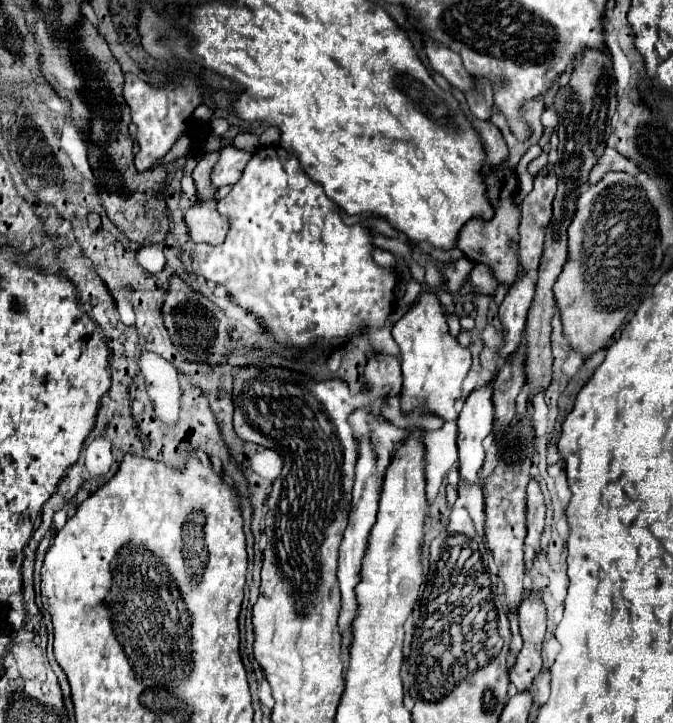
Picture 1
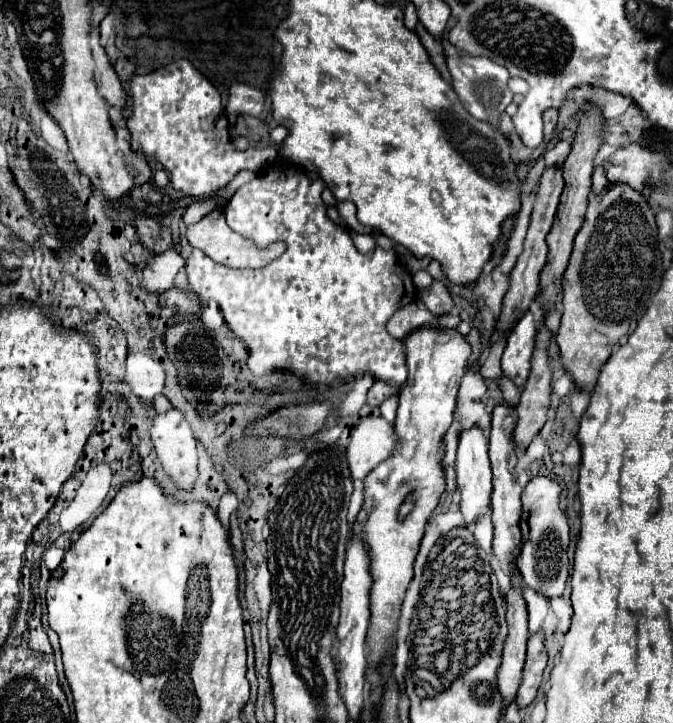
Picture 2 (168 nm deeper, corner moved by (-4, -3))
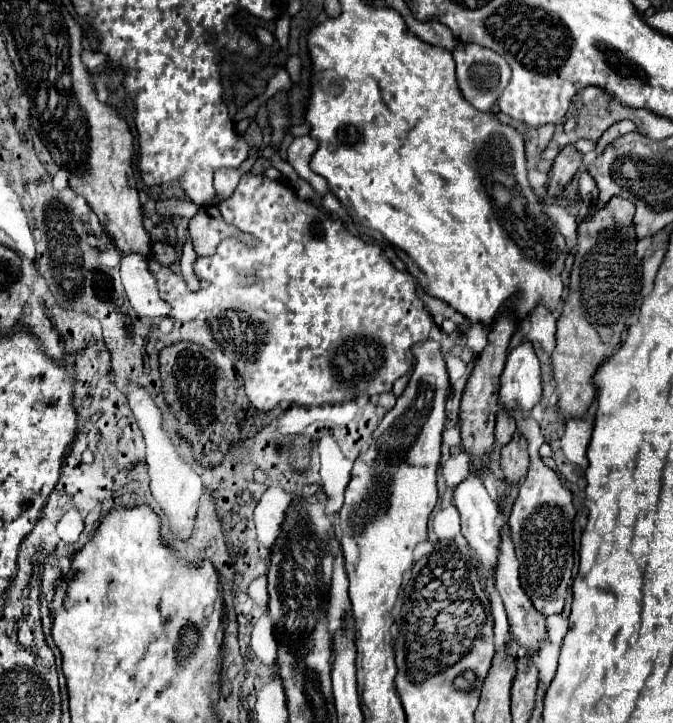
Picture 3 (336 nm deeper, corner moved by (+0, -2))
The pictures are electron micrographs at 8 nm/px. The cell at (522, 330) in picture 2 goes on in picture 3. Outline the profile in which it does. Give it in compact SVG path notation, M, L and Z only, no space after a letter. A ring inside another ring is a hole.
M530 341L516 345L506 359L500 375L500 401L506 411L530 411L542 395L540 361Z

